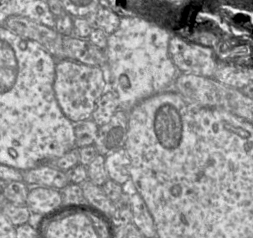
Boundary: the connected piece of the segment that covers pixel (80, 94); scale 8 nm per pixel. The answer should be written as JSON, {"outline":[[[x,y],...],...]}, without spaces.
{"outline":[[[57,60],[53,90],[63,114],[74,124],[91,118],[97,100],[108,88],[105,67]]]}

